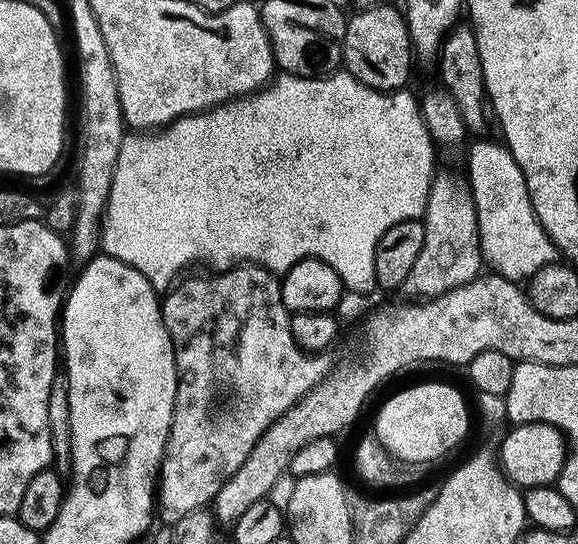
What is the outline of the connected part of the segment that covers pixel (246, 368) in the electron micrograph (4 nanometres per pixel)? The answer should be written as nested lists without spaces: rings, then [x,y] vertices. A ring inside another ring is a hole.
[[[246,264],[239,268],[218,271],[213,276],[193,276],[182,279],[168,293],[169,297],[164,297],[163,311],[165,314],[165,325],[173,339],[173,349],[177,355],[177,405],[175,406],[175,418],[173,419],[173,429],[169,435],[169,445],[165,451],[165,461],[161,463],[161,479],[159,481],[159,516],[166,520],[170,526],[176,526],[182,519],[193,514],[200,513],[201,508],[205,508],[214,503],[217,495],[223,490],[223,486],[228,480],[233,480],[235,474],[251,458],[251,452],[269,430],[271,430],[277,420],[286,416],[299,401],[309,393],[315,391],[323,381],[329,379],[331,363],[329,356],[325,354],[307,354],[304,348],[300,348],[293,333],[293,316],[283,302],[281,293],[281,280],[274,273],[257,264]]]

